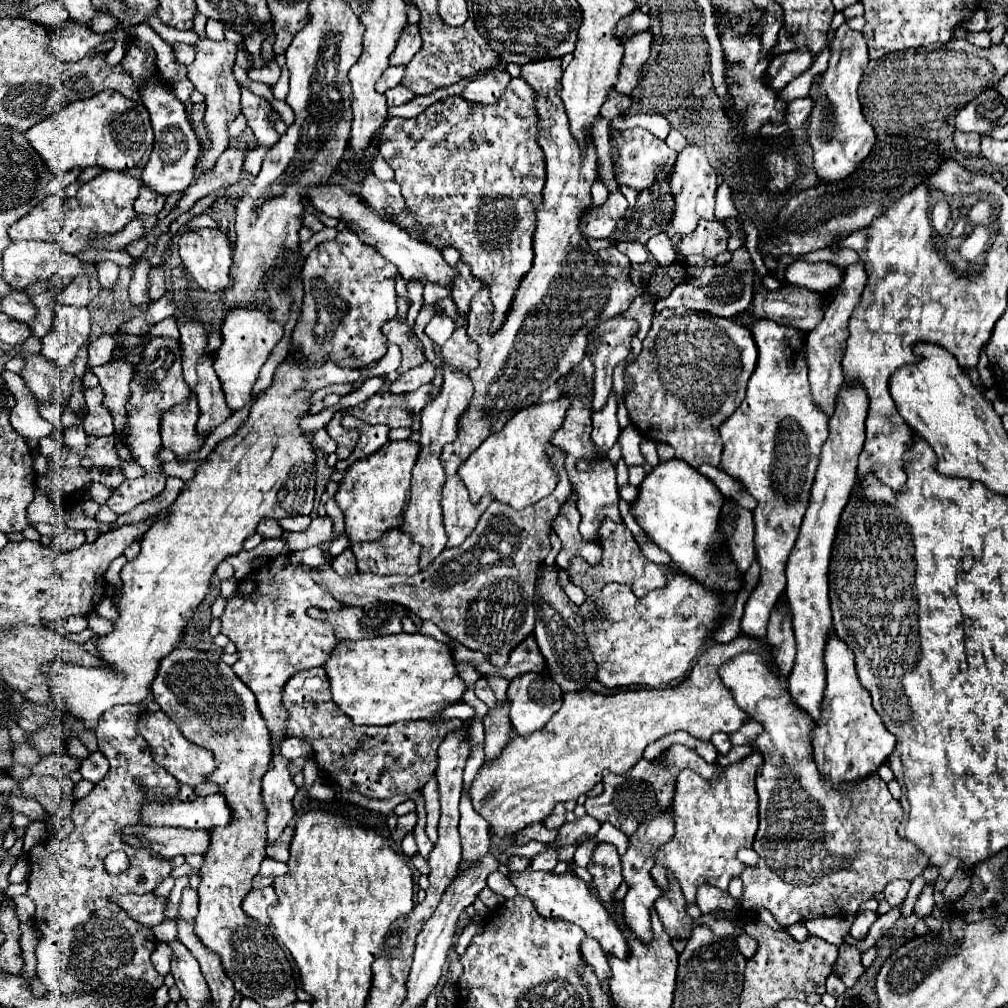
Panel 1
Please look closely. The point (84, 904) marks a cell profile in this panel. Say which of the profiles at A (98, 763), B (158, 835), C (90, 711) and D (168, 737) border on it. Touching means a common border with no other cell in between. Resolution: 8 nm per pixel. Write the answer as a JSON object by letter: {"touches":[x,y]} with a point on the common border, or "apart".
{"A":{"touches":[108,766]},"B":{"touches":[139,846]},"C":{"touches":[111,707]},"D":{"touches":[153,755]}}

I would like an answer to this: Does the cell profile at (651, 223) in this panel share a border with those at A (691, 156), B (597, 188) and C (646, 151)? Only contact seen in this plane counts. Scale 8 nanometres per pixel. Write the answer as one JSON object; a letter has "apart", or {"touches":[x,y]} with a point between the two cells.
{"A":{"touches":[672,203]},"B":"apart","C":{"touches":[646,188]}}

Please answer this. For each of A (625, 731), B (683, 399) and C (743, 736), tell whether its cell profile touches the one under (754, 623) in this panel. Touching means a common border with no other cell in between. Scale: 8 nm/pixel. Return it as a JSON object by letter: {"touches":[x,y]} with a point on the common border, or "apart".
{"A":{"touches":[752,637]},"B":{"touches":[746,384]},"C":"apart"}

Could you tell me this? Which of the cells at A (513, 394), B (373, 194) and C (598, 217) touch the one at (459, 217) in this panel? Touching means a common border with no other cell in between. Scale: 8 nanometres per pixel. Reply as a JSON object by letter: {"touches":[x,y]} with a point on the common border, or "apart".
{"A":{"touches":[532,238]},"B":{"touches":[402,195]},"C":"apart"}

